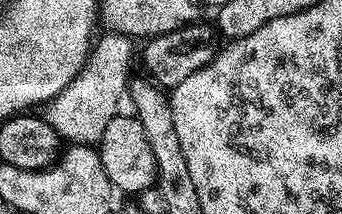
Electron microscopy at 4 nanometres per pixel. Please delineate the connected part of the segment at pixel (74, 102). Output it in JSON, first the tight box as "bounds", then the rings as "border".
{"bounds":[40,32,136,146],"border":[[[106,32],[102,37],[95,39],[92,44],[92,51],[88,57],[85,68],[79,72],[75,80],[60,94],[56,94],[41,105],[40,115],[48,122],[48,126],[57,128],[58,135],[67,145],[85,144],[96,146],[100,138],[104,138],[104,130],[108,122],[112,122],[114,116],[119,115],[121,104],[124,104],[124,97],[128,92],[128,85],[132,79],[130,63],[136,60],[135,41],[129,36],[121,36],[118,32]]]}

